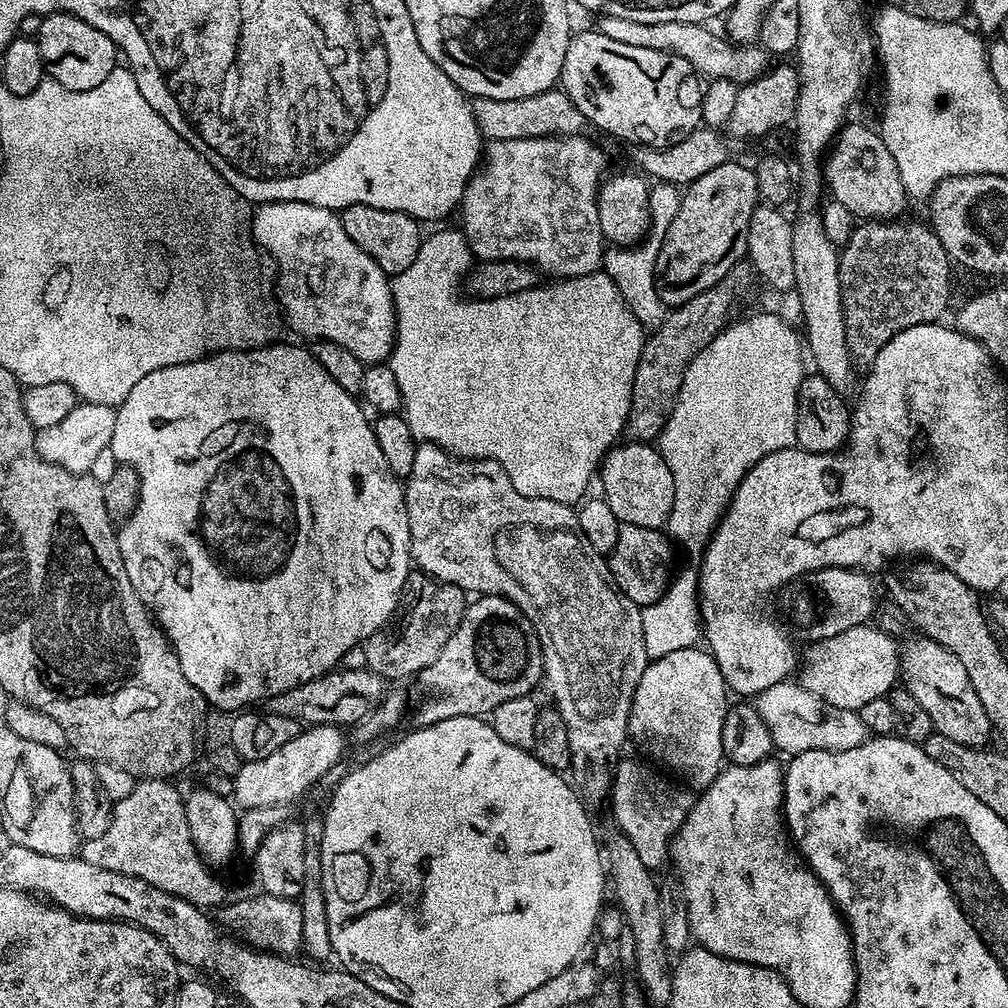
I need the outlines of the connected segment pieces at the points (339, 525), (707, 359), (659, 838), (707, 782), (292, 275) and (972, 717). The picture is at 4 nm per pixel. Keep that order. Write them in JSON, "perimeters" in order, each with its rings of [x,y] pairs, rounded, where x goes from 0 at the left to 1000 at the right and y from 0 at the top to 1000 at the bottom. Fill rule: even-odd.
{"perimeters":[[[[282,340],[264,341],[260,345],[245,345],[239,349],[213,349],[210,353],[202,353],[199,357],[153,367],[150,371],[145,371],[145,375],[140,375],[133,383],[133,387],[129,387],[125,399],[121,399],[115,406],[113,415],[109,452],[111,448],[116,461],[133,462],[133,466],[137,466],[137,474],[143,480],[143,497],[139,499],[139,508],[131,511],[131,520],[127,520],[127,524],[117,524],[115,529],[121,558],[125,562],[125,569],[129,569],[129,578],[132,579],[137,593],[141,593],[141,597],[163,626],[163,632],[169,636],[171,644],[177,649],[177,657],[181,657],[181,669],[185,669],[185,673],[188,673],[188,681],[195,683],[211,703],[219,702],[220,705],[226,706],[225,708],[249,703],[251,700],[257,699],[254,698],[257,694],[258,697],[264,696],[269,690],[275,690],[284,685],[292,685],[292,681],[300,681],[304,677],[315,673],[321,667],[330,666],[340,656],[343,645],[360,640],[364,631],[371,629],[389,612],[393,599],[397,596],[401,578],[405,576],[405,568],[411,560],[409,539],[407,538],[407,518],[401,497],[401,480],[398,473],[389,469],[383,453],[379,451],[379,442],[375,442],[375,435],[369,426],[370,418],[367,413],[365,417],[364,411],[357,406],[358,398],[350,390],[341,387],[335,379],[331,379],[331,375],[319,363],[319,359],[315,359],[305,344],[297,345],[294,341]]],[[[766,310],[733,317],[723,320],[682,364],[669,407],[651,437],[651,443],[669,475],[669,500],[659,524],[664,535],[677,542],[684,553],[682,559],[687,562],[697,556],[707,526],[714,521],[714,514],[739,470],[765,448],[791,443],[792,389],[800,372],[800,345],[795,330],[793,333],[776,314]]],[[[619,753],[610,755],[605,779],[610,820],[622,831],[623,838],[631,844],[639,858],[646,863],[653,863],[664,852],[667,830],[675,824],[676,818],[685,808],[688,790],[682,781],[668,776],[662,769],[652,765],[646,757],[638,753]]],[[[694,641],[669,645],[669,649],[661,649],[661,653],[653,653],[641,661],[625,700],[623,734],[631,737],[648,759],[654,760],[684,783],[700,783],[707,778],[720,758],[716,744],[716,716],[724,701],[722,690],[722,678],[716,673],[716,665],[712,665],[712,657],[705,647]]],[[[276,198],[267,202],[259,202],[253,207],[250,215],[250,235],[254,237],[254,241],[258,243],[259,247],[270,255],[274,263],[274,288],[280,313],[287,326],[291,325],[298,333],[307,333],[307,338],[310,339],[314,337],[335,339],[337,343],[343,343],[343,347],[347,347],[347,351],[351,351],[351,355],[355,355],[362,363],[379,361],[384,358],[389,351],[389,345],[393,342],[393,301],[389,295],[388,277],[381,271],[379,264],[375,264],[375,260],[371,260],[371,256],[367,256],[367,252],[363,252],[363,248],[359,248],[359,244],[355,244],[355,240],[351,240],[351,236],[347,236],[347,232],[343,232],[336,213],[330,207],[308,204],[304,200],[292,200],[291,198]]],[[[909,629],[906,635],[896,636],[892,644],[893,649],[893,675],[895,681],[923,708],[923,716],[926,723],[932,729],[943,732],[945,736],[954,736],[963,742],[975,742],[981,736],[980,730],[985,729],[982,712],[978,712],[978,704],[974,704],[974,696],[970,696],[970,688],[966,688],[966,681],[962,681],[962,672],[958,670],[958,664],[954,657],[950,657],[950,649],[942,649],[938,641],[931,641],[931,637],[924,635],[922,631]]]]}

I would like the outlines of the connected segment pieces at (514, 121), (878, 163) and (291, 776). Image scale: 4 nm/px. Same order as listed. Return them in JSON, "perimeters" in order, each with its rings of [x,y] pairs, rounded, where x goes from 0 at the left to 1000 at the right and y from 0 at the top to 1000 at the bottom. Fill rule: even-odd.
{"perimeters":[[[[555,86],[530,93],[526,97],[478,97],[467,100],[468,112],[481,140],[513,139],[534,135],[574,135],[580,130],[577,109]]],[[[838,122],[833,128],[832,133],[820,152],[819,158],[815,163],[815,179],[825,191],[824,197],[835,200],[843,212],[852,216],[854,219],[863,218],[887,218],[898,213],[903,195],[901,189],[895,185],[895,177],[891,177],[891,165],[887,161],[883,149],[879,149],[879,141],[873,135],[868,126],[860,127],[857,123]]],[[[334,719],[306,720],[288,732],[284,740],[272,744],[265,752],[243,754],[236,768],[230,771],[229,793],[239,803],[277,802],[298,794],[341,750],[341,730]]]]}

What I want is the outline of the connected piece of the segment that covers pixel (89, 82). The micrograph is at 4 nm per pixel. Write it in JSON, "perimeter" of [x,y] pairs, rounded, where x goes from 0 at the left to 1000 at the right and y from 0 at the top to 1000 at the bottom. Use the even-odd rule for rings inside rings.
{"perimeter":[[[54,12],[39,21],[40,29],[34,32],[47,78],[65,85],[65,89],[93,89],[117,65],[117,49],[101,30],[81,22],[81,18],[67,12]]]}

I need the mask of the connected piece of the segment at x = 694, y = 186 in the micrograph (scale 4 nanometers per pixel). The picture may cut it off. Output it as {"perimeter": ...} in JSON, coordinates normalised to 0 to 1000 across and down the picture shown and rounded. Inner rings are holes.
{"perimeter":[[[726,162],[708,165],[682,184],[675,195],[673,212],[669,212],[652,254],[652,292],[661,304],[680,302],[696,288],[704,288],[739,255],[745,213],[752,205],[750,172],[743,164]]]}

